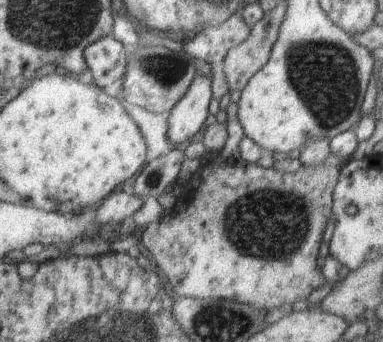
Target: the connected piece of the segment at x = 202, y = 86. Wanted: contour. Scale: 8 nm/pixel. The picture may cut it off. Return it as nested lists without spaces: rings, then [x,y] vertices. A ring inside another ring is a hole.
[[[195,75],[186,94],[171,108],[167,138],[177,147],[191,142],[208,118],[208,105],[212,98],[211,75]]]

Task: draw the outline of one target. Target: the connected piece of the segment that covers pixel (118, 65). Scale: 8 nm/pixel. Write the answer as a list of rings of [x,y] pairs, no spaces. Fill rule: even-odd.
[[[110,34],[84,49],[87,68],[99,89],[104,90],[125,74],[127,63],[123,46]]]

